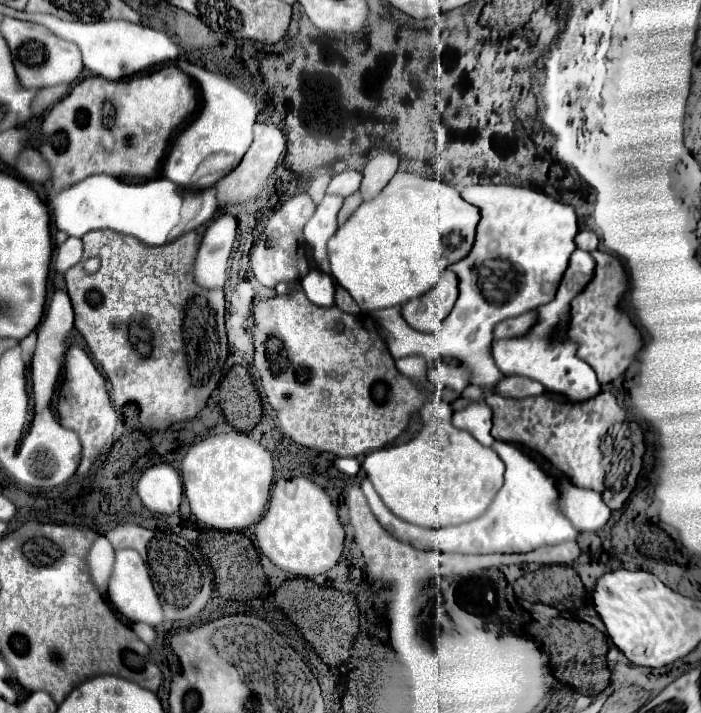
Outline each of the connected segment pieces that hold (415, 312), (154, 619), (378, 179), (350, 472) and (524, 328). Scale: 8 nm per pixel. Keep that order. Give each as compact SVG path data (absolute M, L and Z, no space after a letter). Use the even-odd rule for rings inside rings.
M444 270L438 284L426 292L424 296L418 296L402 306L404 320L414 328L414 320L418 326L426 328L430 322L444 322L450 310L454 308L458 294L458 278L452 270Z
M116 550L116 564L108 586L108 600L130 622L146 622L150 626L158 626L164 620L160 600L154 592L154 586L148 574L148 566L144 564L144 560L136 550Z
M384 152L368 160L368 164L362 170L362 186L360 194L364 200L372 200L376 194L380 194L380 188L388 184L388 180L396 174L398 170L398 156Z
M336 458L334 468L338 468L346 476L356 476L360 470L360 462L356 458Z
M526 312L526 314L520 314L516 318L508 318L496 326L494 340L524 336L532 328L534 322L536 322L536 312Z

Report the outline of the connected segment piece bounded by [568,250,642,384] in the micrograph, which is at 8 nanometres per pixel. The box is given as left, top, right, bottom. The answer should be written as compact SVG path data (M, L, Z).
M594 250L590 252L596 260L592 282L586 284L584 292L572 300L570 308L570 330L568 336L572 342L578 344L578 356L582 356L596 372L600 384L608 384L616 380L634 360L638 350L642 348L642 338L638 328L632 324L626 312L622 312L620 298L628 290L628 280L624 266L618 258Z

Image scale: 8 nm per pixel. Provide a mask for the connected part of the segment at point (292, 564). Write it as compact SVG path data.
M300 476L278 480L270 492L266 514L256 522L256 540L264 556L292 576L312 578L330 570L344 550L344 528L330 496L312 480Z

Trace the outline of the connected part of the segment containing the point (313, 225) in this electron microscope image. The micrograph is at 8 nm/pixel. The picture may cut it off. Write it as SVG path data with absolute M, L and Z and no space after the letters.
M324 196L324 200L316 206L314 216L304 226L304 238L312 246L314 262L326 274L330 274L326 242L328 242L328 236L332 236L338 228L336 214L338 214L342 202L344 202L342 196Z

